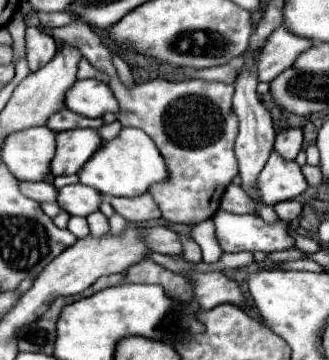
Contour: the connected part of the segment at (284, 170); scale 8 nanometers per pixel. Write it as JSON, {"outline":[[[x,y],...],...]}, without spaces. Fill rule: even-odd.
{"outline":[[[271,152],[265,168],[259,174],[259,190],[265,204],[273,206],[283,200],[293,200],[307,190],[307,180],[295,160],[285,160]]]}

